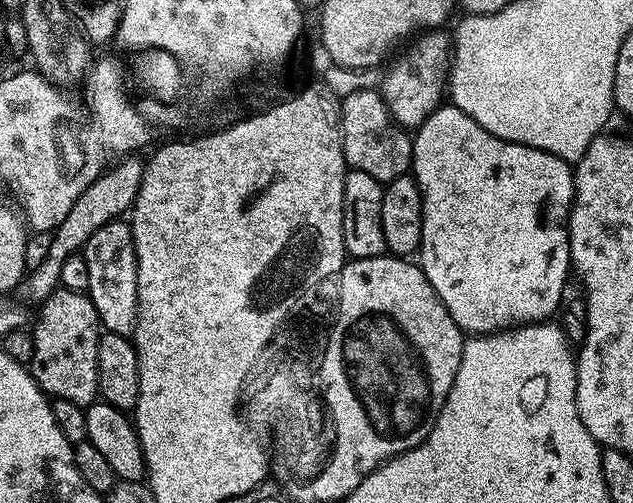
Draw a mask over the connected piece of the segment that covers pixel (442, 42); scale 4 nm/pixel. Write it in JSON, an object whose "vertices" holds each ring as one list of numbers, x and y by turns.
{"vertices":[[429,29,413,38,412,48,405,55,397,54,391,60,392,68,379,80,378,90,386,109,392,120,405,129,421,127,426,117,445,102,450,68,454,62,454,43,446,32,444,29]]}

